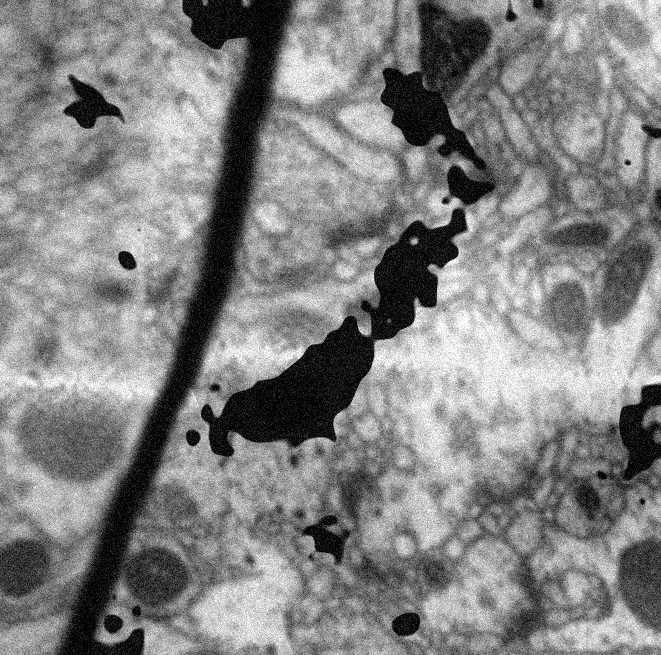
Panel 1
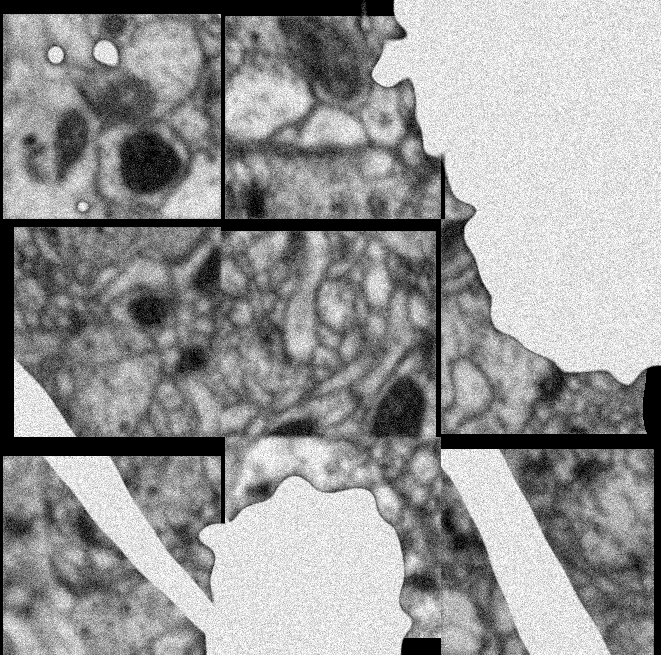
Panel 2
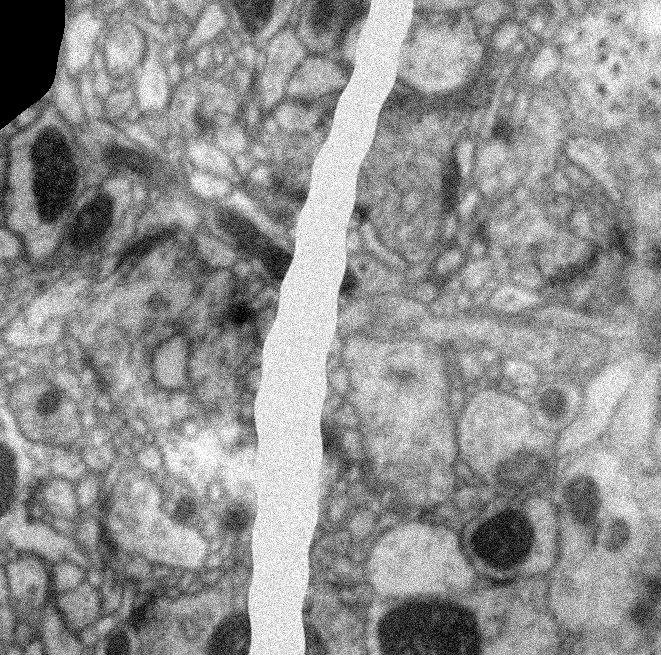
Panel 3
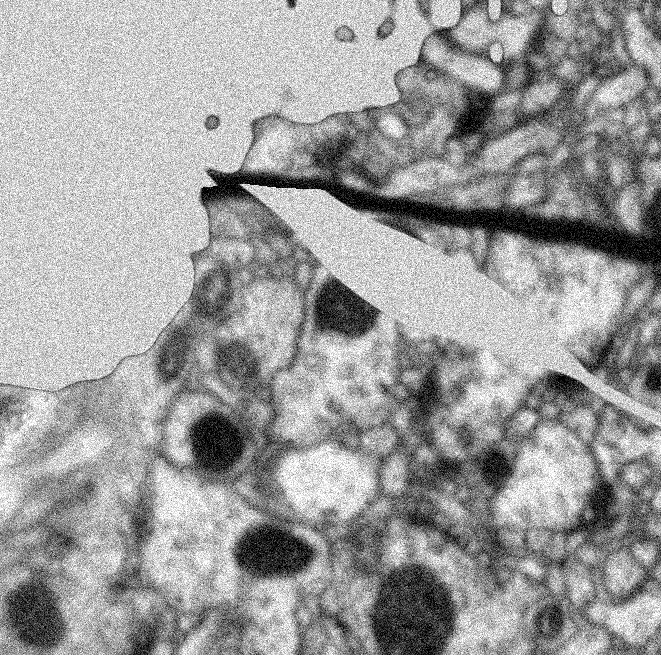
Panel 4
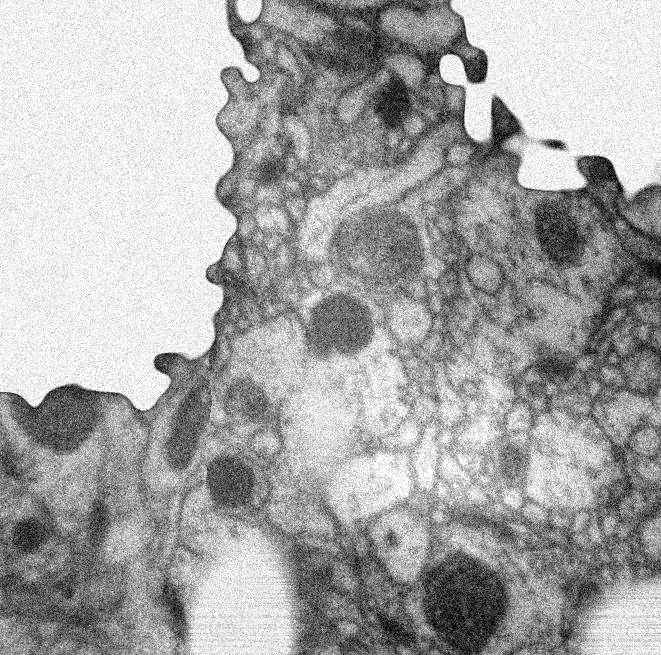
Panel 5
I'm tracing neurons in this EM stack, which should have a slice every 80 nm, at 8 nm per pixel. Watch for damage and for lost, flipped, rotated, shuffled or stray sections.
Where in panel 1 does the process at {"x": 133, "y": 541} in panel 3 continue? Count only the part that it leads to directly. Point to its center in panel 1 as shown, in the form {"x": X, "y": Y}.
{"x": 493, "y": 592}

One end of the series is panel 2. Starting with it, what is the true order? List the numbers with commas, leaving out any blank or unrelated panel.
2, 3, 1, 4, 5

